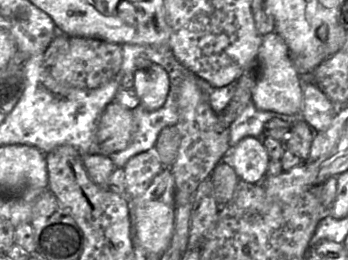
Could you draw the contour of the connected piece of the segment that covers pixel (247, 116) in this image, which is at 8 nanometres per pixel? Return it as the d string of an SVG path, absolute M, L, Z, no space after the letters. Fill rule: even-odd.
M251 102L229 127L230 146L234 147L246 137L262 138L265 124L274 117L287 121L290 124L294 124L301 118L300 115L284 115L270 111L261 111L255 107L253 102Z

